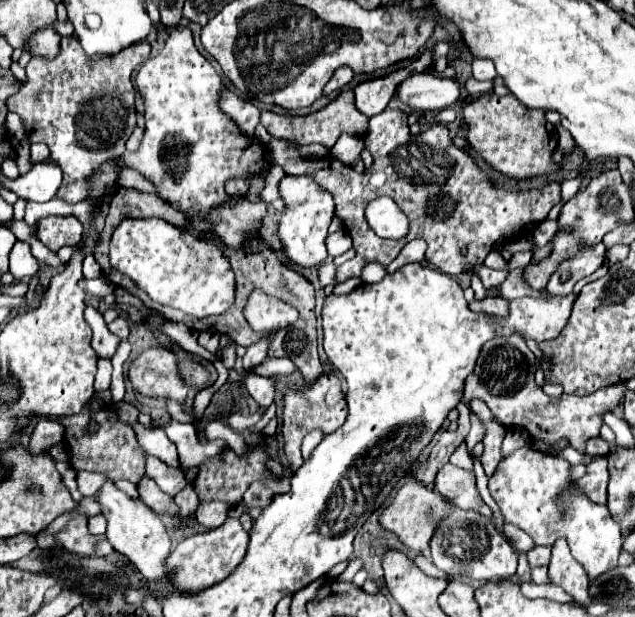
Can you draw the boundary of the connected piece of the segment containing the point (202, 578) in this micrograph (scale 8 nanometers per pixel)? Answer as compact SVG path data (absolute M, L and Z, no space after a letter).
M227 517L221 527L191 535L175 547L175 551L169 555L169 559L165 563L169 567L167 579L171 581L173 587L177 587L181 593L185 591L187 595L205 591L205 589L213 587L215 583L227 579L235 571L235 567L241 565L247 545L249 545L249 533L241 527L239 519Z

